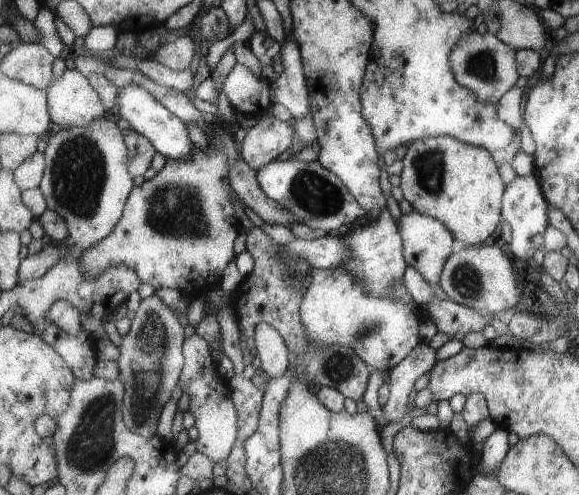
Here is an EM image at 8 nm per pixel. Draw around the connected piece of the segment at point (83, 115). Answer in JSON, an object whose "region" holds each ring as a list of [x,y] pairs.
{"region":[[[77,68],[65,70],[47,92],[52,122],[63,128],[88,127],[107,114],[100,93]]]}

